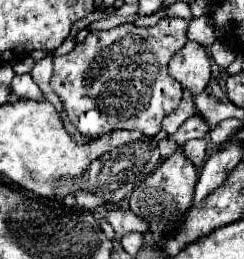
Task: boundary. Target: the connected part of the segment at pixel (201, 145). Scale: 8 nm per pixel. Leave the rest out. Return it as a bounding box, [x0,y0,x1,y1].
[184,140,208,166]

